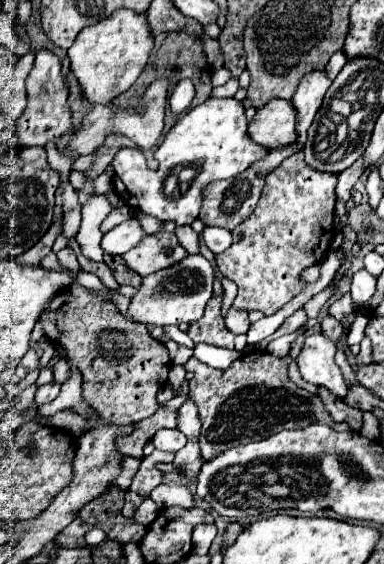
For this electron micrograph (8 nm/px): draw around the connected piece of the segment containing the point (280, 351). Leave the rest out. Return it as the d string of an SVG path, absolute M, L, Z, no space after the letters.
M301 326L297 331L281 336L272 342L266 348L266 351L271 355L279 358L283 358L288 355L291 344L301 334L305 334L308 331L306 326Z

